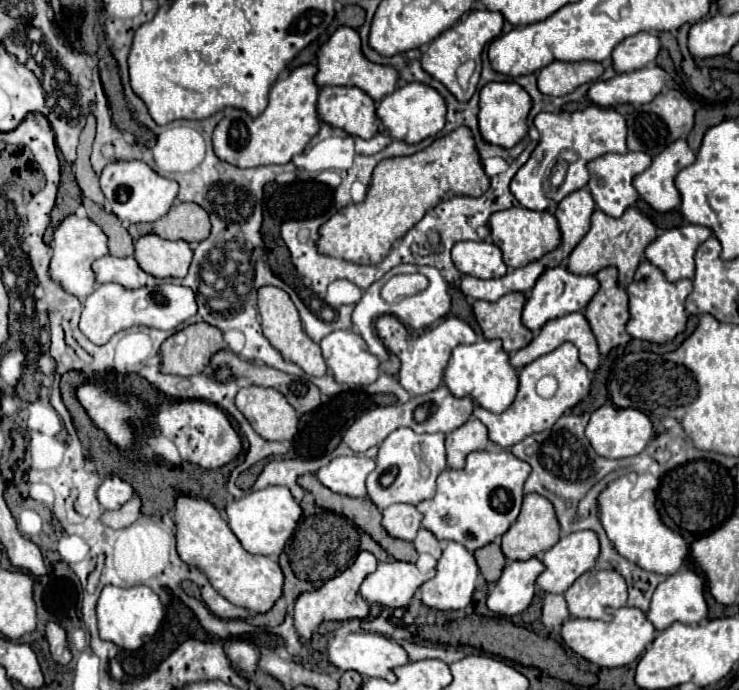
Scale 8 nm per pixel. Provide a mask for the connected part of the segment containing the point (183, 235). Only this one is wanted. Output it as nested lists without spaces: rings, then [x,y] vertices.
[[[183,203],[183,205],[171,207],[169,213],[155,223],[131,225],[129,233],[133,235],[133,239],[155,233],[155,235],[161,235],[163,239],[171,239],[171,241],[183,239],[187,243],[193,243],[209,237],[211,223],[209,223],[207,211],[201,209],[197,203]]]

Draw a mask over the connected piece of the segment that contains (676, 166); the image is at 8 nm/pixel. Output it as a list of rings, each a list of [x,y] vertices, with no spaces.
[[[675,141],[669,145],[669,149],[653,159],[651,167],[633,179],[633,187],[655,211],[671,211],[681,205],[681,195],[675,187],[675,175],[693,161],[695,155],[689,149],[687,141]]]

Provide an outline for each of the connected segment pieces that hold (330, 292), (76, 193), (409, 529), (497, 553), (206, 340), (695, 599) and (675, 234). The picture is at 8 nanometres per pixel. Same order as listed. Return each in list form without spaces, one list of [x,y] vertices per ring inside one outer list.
[[[333,281],[327,289],[327,295],[325,295],[325,303],[331,305],[333,309],[339,309],[341,305],[355,305],[359,299],[361,299],[363,291],[353,285],[351,281]]]
[[[61,159],[61,183],[59,183],[59,193],[57,193],[57,203],[55,203],[55,209],[51,213],[51,226],[49,226],[43,236],[43,240],[47,245],[51,243],[53,239],[54,229],[59,227],[59,223],[69,217],[71,213],[77,211],[77,207],[81,205],[81,191],[75,183],[75,177],[69,169],[69,163],[65,163]]]
[[[391,505],[383,511],[383,529],[391,537],[401,537],[403,541],[413,541],[417,531],[421,529],[423,515],[415,509],[415,505]]]
[[[489,543],[475,551],[479,571],[487,583],[495,583],[505,567],[505,555],[497,543]]]
[[[195,323],[167,337],[161,345],[161,373],[191,377],[205,369],[211,355],[225,349],[217,327]]]
[[[683,569],[657,585],[647,619],[657,631],[671,623],[699,623],[707,617],[707,603],[703,595],[703,579],[693,569]]]
[[[701,225],[669,229],[647,247],[645,257],[651,265],[661,269],[665,279],[671,283],[679,279],[693,279],[695,251],[709,235],[711,231]]]

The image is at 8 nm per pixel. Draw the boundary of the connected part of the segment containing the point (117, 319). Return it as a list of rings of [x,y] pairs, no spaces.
[[[103,283],[89,297],[85,297],[79,329],[95,345],[105,345],[115,333],[137,327],[137,325],[145,325],[145,327],[153,327],[161,331],[177,329],[181,323],[185,323],[195,313],[197,313],[195,293],[189,287],[163,283],[153,289],[143,287],[143,289],[131,291],[117,283]]]

